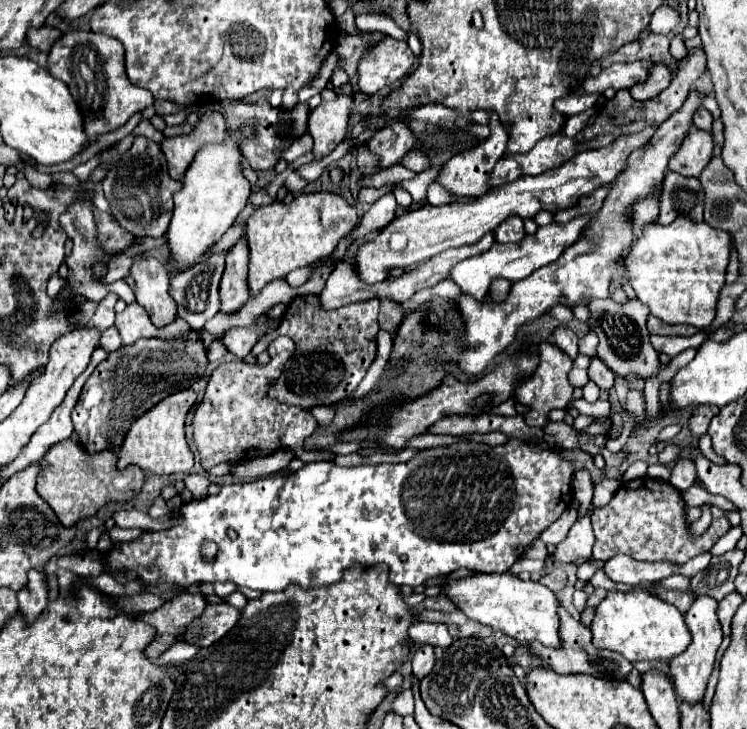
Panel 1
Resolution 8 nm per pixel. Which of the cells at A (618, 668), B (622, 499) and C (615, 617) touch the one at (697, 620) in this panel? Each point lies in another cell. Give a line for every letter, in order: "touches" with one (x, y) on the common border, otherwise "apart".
A: apart
B: apart
C: touches (690, 638)

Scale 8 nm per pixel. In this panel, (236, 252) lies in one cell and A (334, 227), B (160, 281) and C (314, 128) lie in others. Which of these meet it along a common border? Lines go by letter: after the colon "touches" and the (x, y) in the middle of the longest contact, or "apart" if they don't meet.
A: touches (248, 264)
B: apart
C: apart

